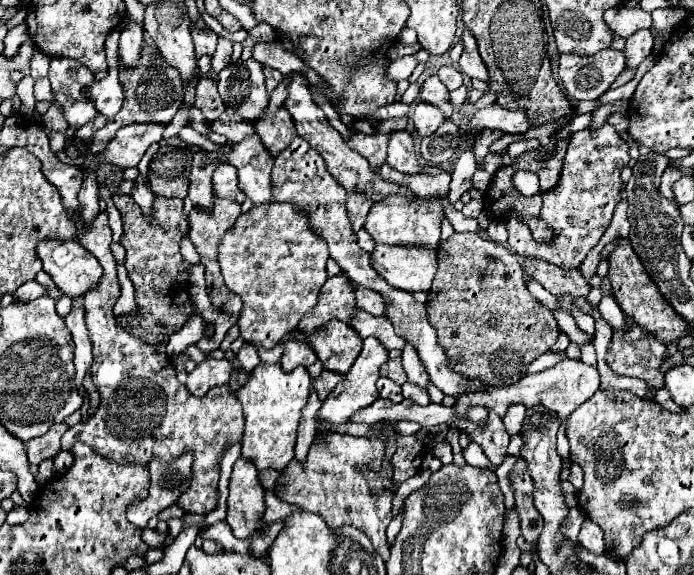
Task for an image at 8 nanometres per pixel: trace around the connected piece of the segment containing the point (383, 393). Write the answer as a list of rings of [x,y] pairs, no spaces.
[[[381,377],[377,381],[377,389],[379,389],[379,397],[385,397],[385,399],[391,399],[391,401],[401,401],[403,395],[401,395],[401,385]]]

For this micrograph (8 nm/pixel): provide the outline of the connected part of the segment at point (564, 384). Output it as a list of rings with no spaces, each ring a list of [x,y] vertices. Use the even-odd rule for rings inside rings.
[[[563,359],[561,363],[557,363],[553,369],[545,369],[541,373],[529,373],[525,377],[521,377],[517,383],[513,385],[503,385],[503,387],[489,387],[485,393],[463,393],[457,397],[455,405],[451,407],[455,411],[455,415],[463,421],[467,421],[467,411],[473,407],[487,407],[491,411],[495,411],[499,417],[505,417],[505,411],[511,403],[523,403],[523,405],[537,405],[537,401],[541,401],[543,407],[547,407],[549,411],[557,411],[561,421],[569,417],[569,413],[573,413],[573,409],[577,409],[583,401],[587,401],[589,397],[595,395],[595,391],[599,389],[599,371],[593,365],[587,365],[579,359]]]

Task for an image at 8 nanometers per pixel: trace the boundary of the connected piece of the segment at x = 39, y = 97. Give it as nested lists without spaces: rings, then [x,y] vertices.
[[[43,78],[35,82],[34,96],[37,101],[52,101],[53,95],[48,78]]]

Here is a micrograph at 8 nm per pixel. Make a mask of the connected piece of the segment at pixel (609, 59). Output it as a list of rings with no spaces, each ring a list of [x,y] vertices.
[[[611,47],[591,57],[569,53],[559,57],[559,79],[567,95],[577,101],[593,101],[601,97],[623,69],[623,51]]]

